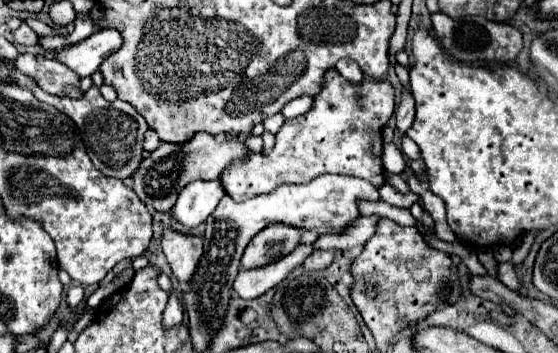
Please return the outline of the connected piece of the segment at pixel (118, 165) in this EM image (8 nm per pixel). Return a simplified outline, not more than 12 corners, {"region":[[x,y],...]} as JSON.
{"region":[[99,86],[81,100],[47,94],[41,102],[81,130],[93,166],[131,180],[143,160],[149,126]]}

